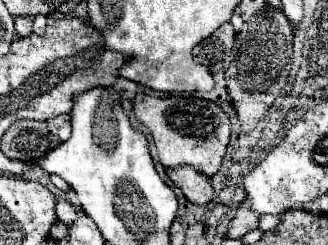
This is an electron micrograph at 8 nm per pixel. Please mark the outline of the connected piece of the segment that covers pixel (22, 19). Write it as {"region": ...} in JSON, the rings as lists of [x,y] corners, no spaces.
{"region":[[[18,16],[16,18],[16,34],[22,38],[32,34],[32,16]]]}

